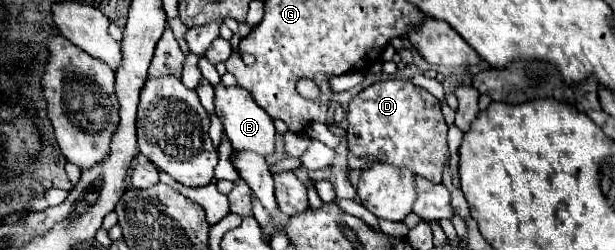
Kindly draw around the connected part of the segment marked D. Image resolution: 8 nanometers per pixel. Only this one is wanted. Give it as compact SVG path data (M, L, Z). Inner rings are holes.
M405 79L377 81L351 99L347 121L349 121L347 141L349 141L349 149L355 155L359 155L359 157L373 155L383 163L389 163L395 167L405 167L419 177L425 177L433 183L441 183L443 167L447 161L447 123L441 113L441 101L437 97L433 97L429 91L415 87L411 81L405 81Z

